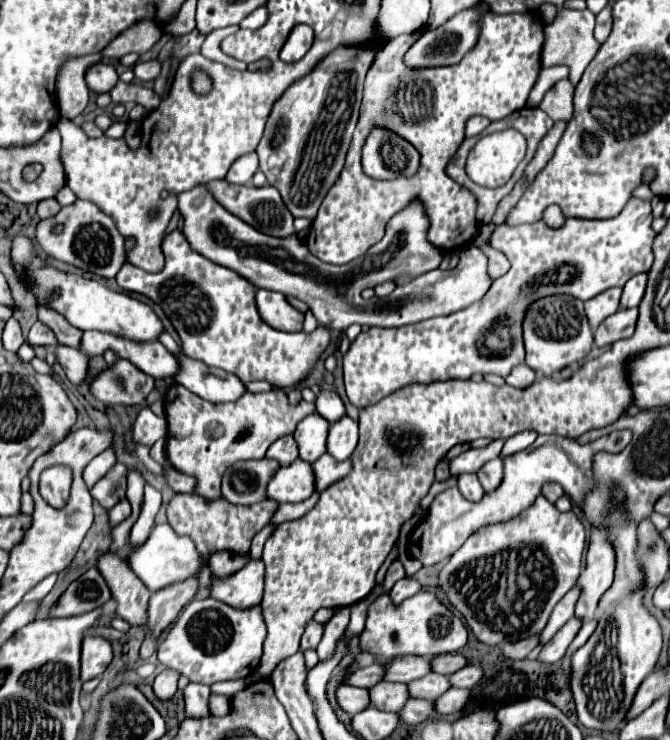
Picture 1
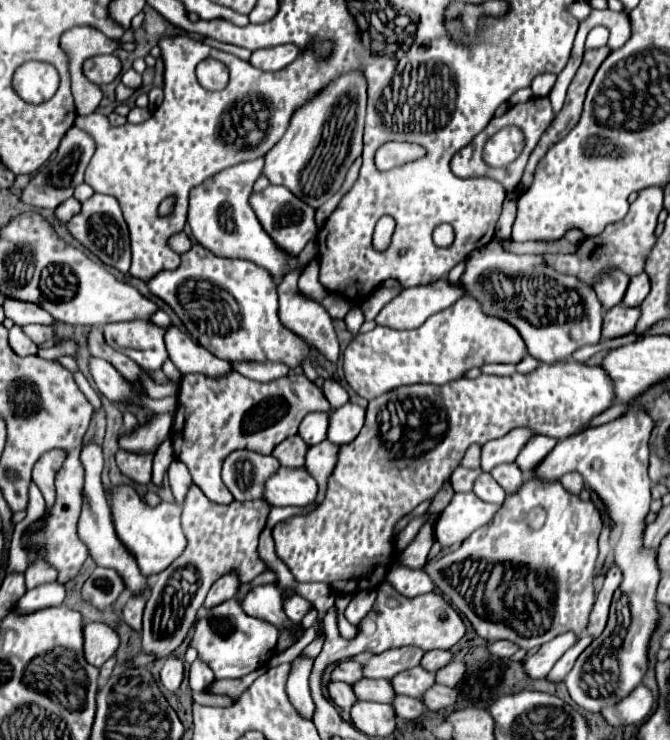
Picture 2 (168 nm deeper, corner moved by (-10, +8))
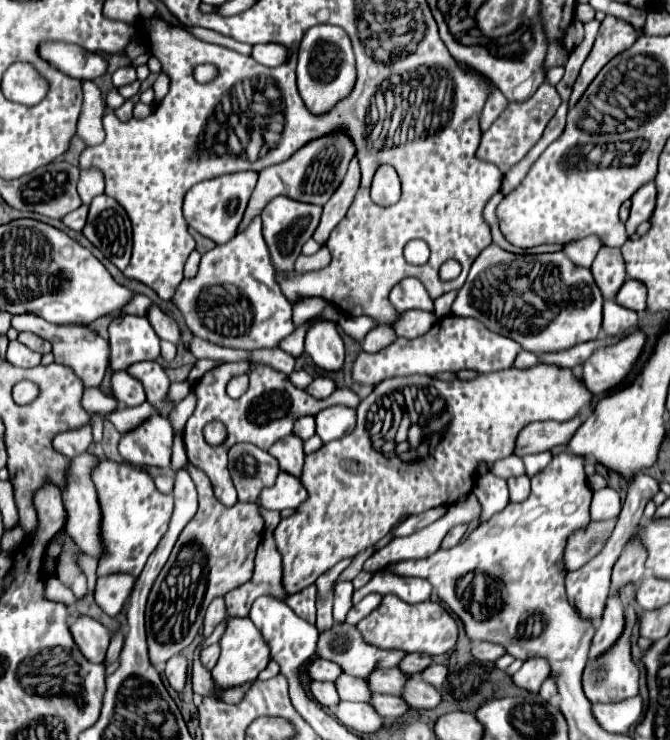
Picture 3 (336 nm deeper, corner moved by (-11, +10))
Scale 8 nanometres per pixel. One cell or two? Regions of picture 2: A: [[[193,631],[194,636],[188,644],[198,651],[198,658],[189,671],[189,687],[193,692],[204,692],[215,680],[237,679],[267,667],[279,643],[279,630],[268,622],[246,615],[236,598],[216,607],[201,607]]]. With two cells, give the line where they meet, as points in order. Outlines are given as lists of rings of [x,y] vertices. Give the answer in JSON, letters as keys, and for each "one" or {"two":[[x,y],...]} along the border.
{"A":{"two":[[198,658],[209,667],[215,679]]}}

